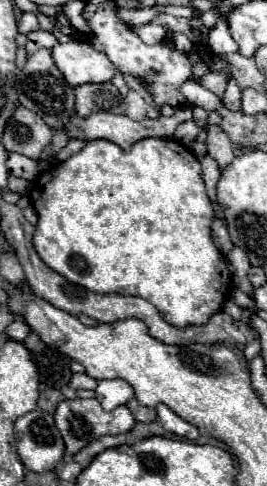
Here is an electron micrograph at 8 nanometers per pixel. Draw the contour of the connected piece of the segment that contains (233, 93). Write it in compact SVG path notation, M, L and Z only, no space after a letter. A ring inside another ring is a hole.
M232 78L227 84L222 102L231 111L240 110L241 93L235 79Z

